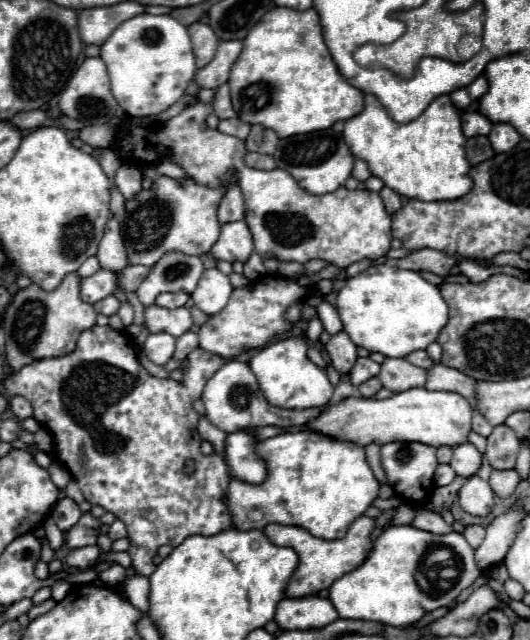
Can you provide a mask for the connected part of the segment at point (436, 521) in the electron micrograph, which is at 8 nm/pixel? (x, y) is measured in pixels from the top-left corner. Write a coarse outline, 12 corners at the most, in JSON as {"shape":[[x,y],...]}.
{"shape":[[426,509],[418,511],[412,525],[430,533],[450,533],[452,527]]}

